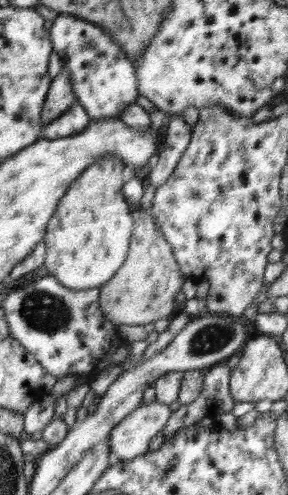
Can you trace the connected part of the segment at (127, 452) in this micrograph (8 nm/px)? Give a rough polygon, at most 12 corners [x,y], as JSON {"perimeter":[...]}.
{"perimeter":[[141,403],[109,433],[113,460],[149,450],[171,416],[169,405]]}

